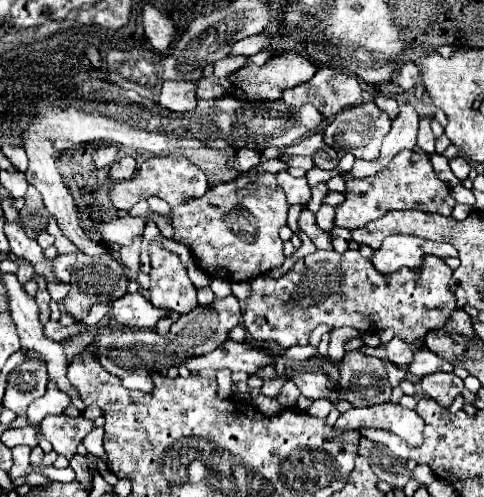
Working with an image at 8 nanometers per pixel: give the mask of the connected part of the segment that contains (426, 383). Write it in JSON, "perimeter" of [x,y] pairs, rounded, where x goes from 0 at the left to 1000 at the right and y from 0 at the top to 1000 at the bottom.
{"perimeter":[[[884,753],[872,765],[864,765],[868,785],[897,801],[909,805],[909,813],[934,813],[934,805],[955,789],[959,769],[938,753]]]}

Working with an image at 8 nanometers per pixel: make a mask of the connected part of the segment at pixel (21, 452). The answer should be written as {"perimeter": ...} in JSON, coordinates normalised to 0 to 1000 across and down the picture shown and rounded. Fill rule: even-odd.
{"perimeter":[[[33,897],[25,905],[25,913],[29,913],[29,938],[25,938],[25,950],[17,950],[21,962],[50,958],[54,942],[62,938],[62,905],[66,905],[62,897]]]}

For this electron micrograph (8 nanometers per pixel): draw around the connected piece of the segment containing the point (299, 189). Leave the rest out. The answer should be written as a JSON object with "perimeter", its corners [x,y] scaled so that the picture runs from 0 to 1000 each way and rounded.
{"perimeter":[[[570,346],[566,350],[579,378],[591,386],[595,410],[632,410],[640,402],[640,378],[632,358],[603,358],[595,346]]]}

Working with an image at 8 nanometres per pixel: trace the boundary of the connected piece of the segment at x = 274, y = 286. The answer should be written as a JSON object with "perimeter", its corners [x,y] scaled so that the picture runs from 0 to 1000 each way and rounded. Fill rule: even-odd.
{"perimeter":[[[653,503],[620,519],[603,535],[603,543],[574,563],[550,551],[517,563],[521,596],[512,596],[508,604],[504,656],[525,684],[537,684],[537,688],[566,684],[587,700],[599,700],[612,692],[632,696],[640,668],[657,652],[678,652],[682,660],[727,656],[748,668],[808,660],[831,684],[860,684],[860,676],[876,676],[888,664],[917,660],[934,628],[942,624],[942,592],[930,584],[930,559],[934,559],[934,543],[917,531],[917,523],[888,511],[876,515],[876,527],[868,539],[826,539],[822,547],[793,555],[773,539],[773,531],[760,519],[748,519],[740,503],[715,503],[711,511],[690,503],[686,507]]]}

